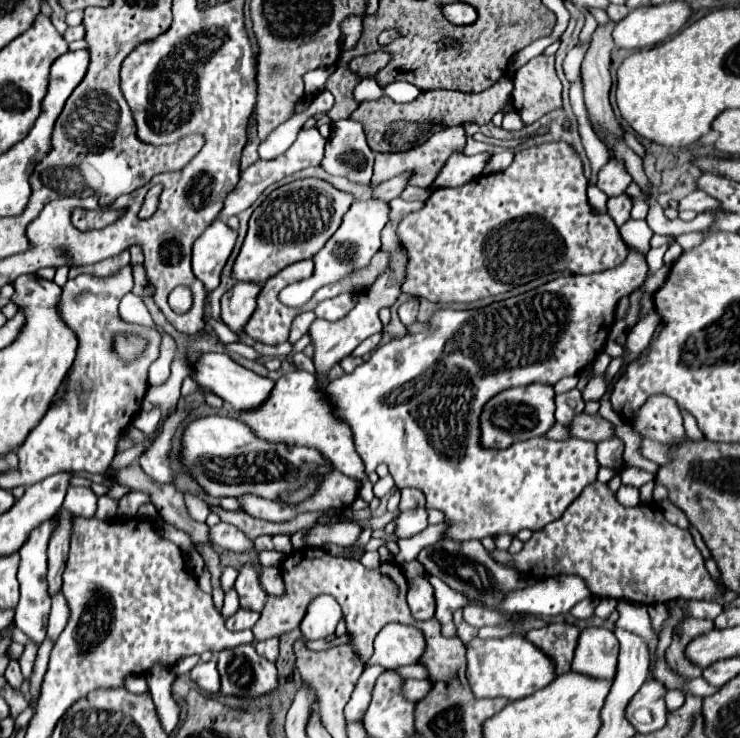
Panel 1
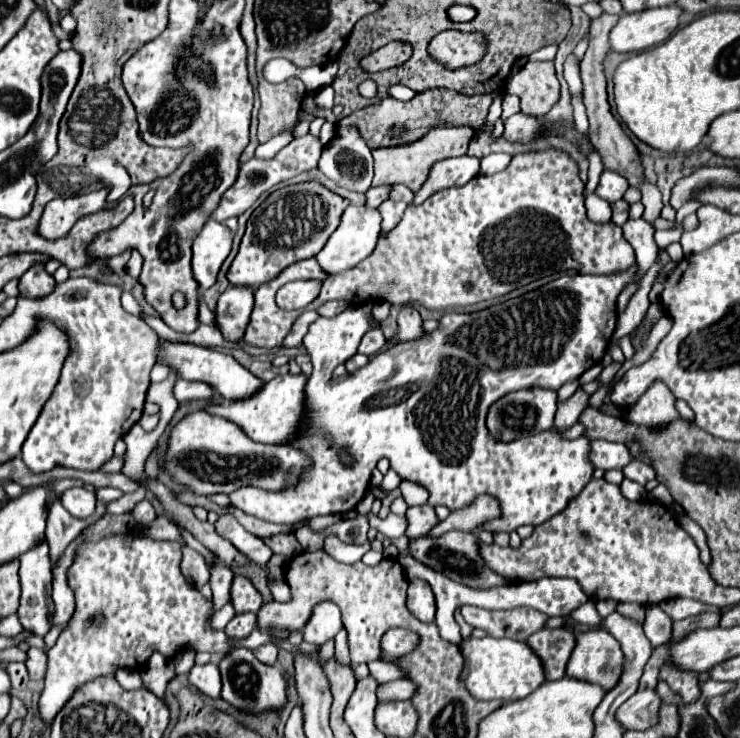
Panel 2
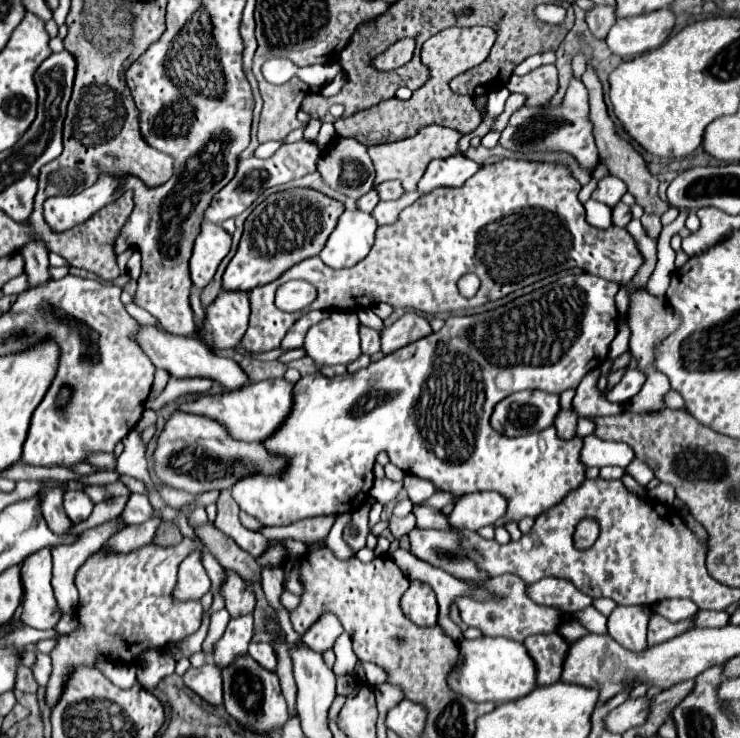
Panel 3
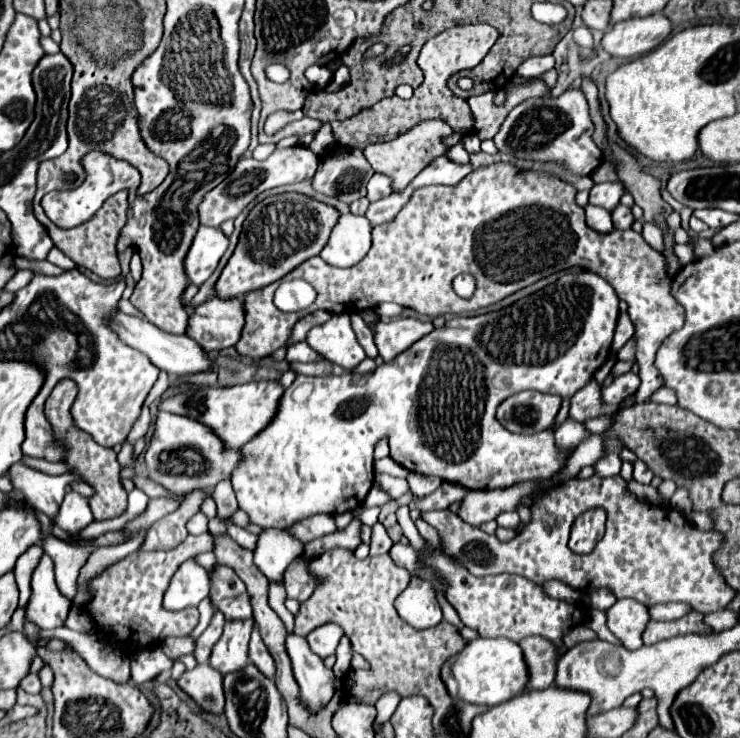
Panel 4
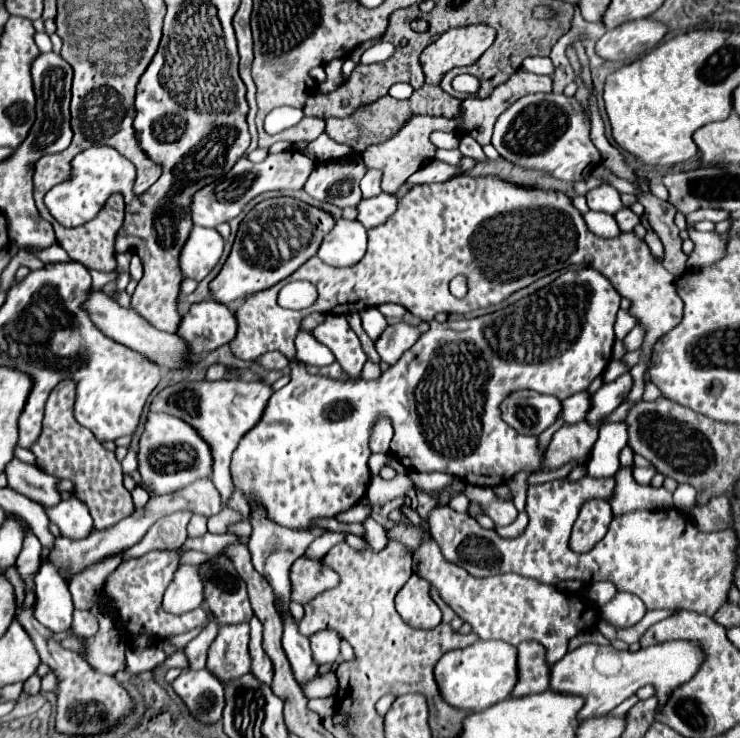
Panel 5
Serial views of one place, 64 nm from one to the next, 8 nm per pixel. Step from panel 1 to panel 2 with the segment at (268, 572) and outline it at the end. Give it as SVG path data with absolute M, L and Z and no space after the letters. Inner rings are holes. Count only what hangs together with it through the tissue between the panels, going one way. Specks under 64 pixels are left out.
M276 581L268 583L274 600L279 602L287 602L291 599L291 591L288 584L284 581Z

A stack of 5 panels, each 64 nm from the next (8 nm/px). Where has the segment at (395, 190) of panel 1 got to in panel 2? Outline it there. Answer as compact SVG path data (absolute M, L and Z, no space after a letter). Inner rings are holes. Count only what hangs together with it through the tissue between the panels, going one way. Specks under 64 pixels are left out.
M388 186L370 188L370 190L366 192L366 204L368 204L370 208L378 208L384 198L388 198Z

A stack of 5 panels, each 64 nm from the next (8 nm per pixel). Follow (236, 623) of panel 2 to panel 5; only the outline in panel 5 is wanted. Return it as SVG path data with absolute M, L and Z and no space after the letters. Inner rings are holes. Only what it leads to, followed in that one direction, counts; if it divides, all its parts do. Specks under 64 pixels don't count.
M246 622L220 626L218 636L208 648L206 668L222 684L236 680L248 672L250 668L248 638L250 638L250 626Z

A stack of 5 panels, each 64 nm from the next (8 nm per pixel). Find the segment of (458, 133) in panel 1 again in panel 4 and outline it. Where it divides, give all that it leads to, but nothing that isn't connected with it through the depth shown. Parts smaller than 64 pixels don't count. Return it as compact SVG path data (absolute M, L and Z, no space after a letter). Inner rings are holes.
M422 120L420 124L412 126L408 132L400 134L398 138L390 140L390 142L382 142L382 144L370 144L368 148L364 148L364 156L368 158L370 166L376 172L386 174L392 180L392 188L396 192L404 190L406 184L422 170L426 168L426 164L430 164L434 158L438 158L440 154L444 154L444 146L440 144L440 136L448 136L452 134L452 128L444 122L444 120Z

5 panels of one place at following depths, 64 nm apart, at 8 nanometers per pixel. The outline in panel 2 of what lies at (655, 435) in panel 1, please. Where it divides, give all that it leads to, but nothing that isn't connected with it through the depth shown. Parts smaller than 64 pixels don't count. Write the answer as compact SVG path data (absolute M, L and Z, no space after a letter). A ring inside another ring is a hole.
M656 380L650 384L648 392L640 396L640 400L628 410L628 420L640 426L660 426L668 424L678 418L678 412L674 408L674 396L670 388Z

